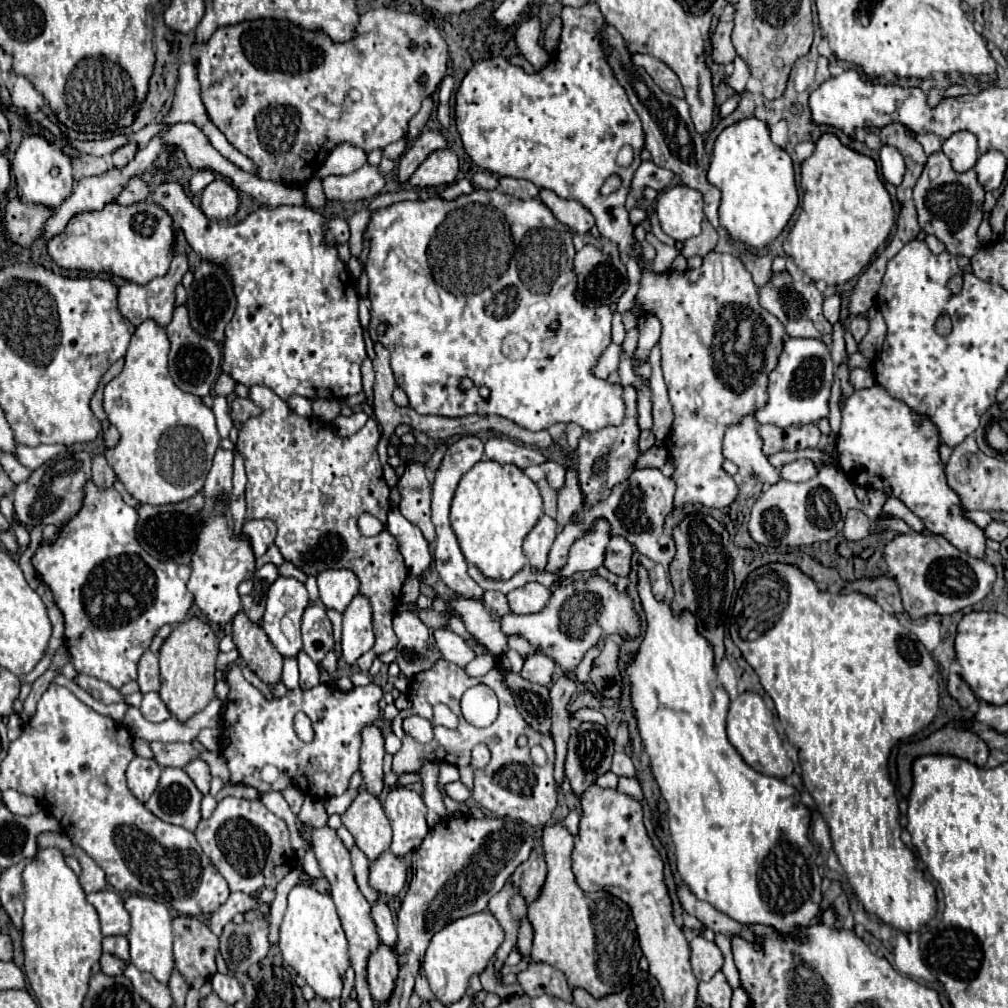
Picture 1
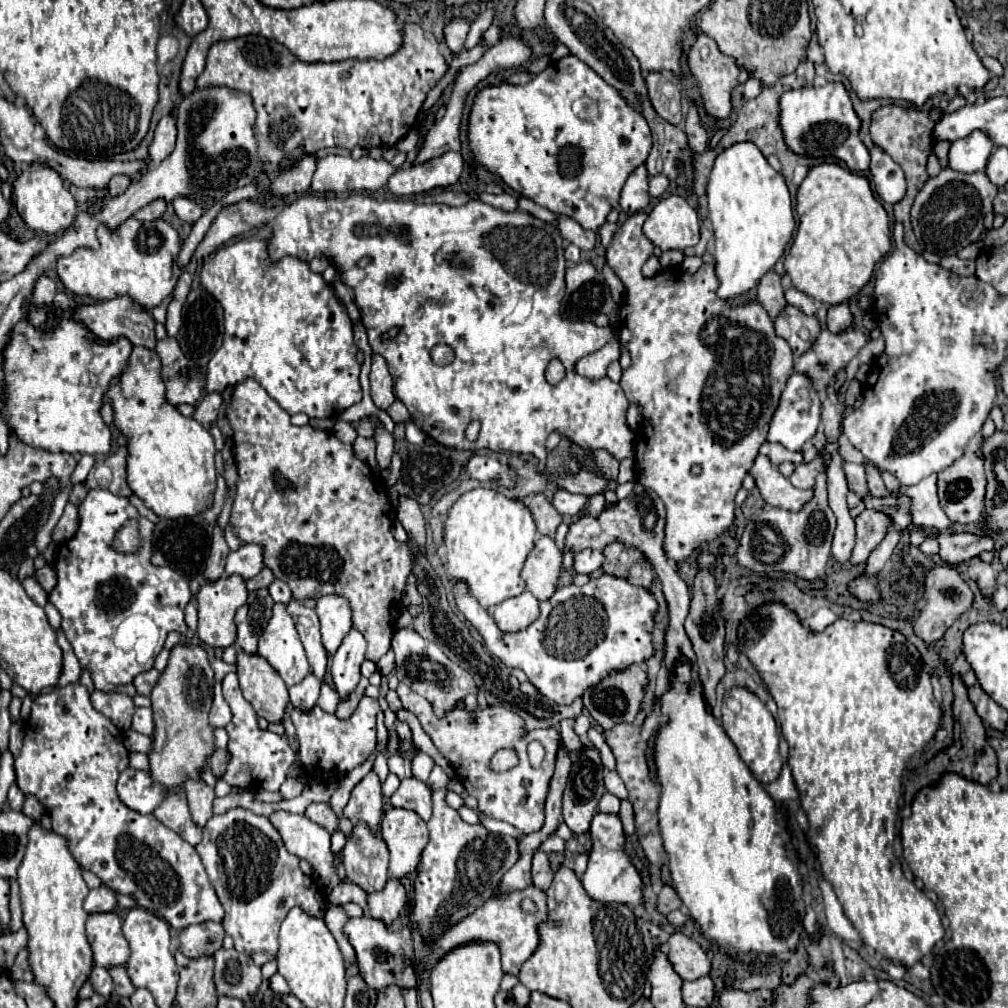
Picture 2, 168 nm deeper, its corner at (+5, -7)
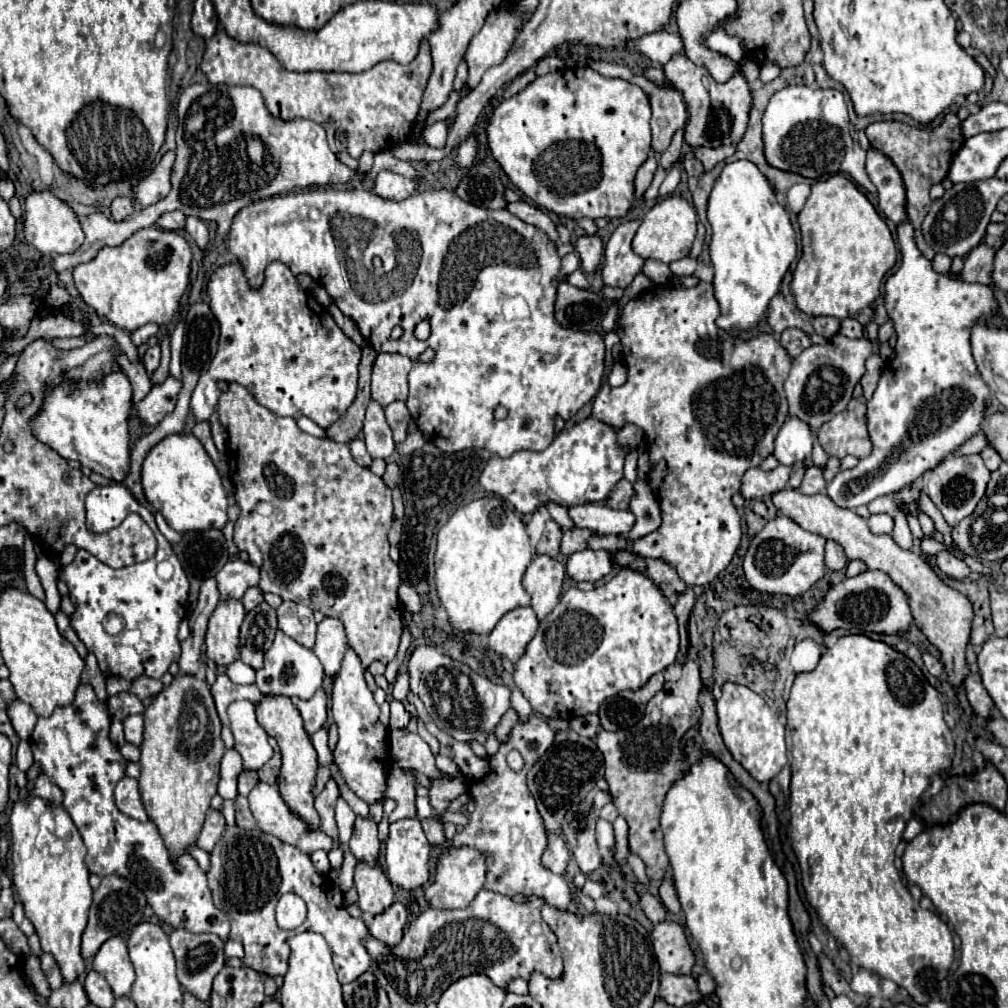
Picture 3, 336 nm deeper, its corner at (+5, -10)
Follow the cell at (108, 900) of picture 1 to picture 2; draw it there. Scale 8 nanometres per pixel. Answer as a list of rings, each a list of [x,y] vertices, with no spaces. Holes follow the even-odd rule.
[[[115,912],[89,914],[87,938],[93,948],[93,960],[97,966],[125,964],[129,958],[129,942],[121,932],[121,920]]]

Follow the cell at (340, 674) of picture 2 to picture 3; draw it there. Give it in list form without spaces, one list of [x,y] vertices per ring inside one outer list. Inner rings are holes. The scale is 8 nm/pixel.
[[[347,649],[341,671],[335,675],[333,681],[333,721],[339,729],[339,741],[335,749],[335,763],[341,771],[345,785],[367,805],[385,801],[385,787],[387,775],[391,771],[389,759],[389,741],[387,741],[387,727],[379,719],[379,705],[373,699],[365,679],[363,679],[363,665],[353,649]]]

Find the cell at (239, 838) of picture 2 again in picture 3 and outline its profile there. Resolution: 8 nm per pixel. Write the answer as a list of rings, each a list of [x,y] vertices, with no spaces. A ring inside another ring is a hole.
[[[227,825],[221,841],[211,853],[211,871],[207,879],[215,907],[221,909],[231,923],[231,941],[239,941],[245,947],[243,963],[257,973],[269,977],[285,975],[289,969],[287,939],[297,931],[315,931],[327,939],[341,983],[355,981],[371,967],[369,953],[363,945],[369,935],[365,921],[355,919],[345,911],[341,889],[327,875],[323,877],[317,873],[305,851],[297,851],[297,847],[289,847],[261,829],[249,831],[237,825]],[[285,893],[295,893],[307,903],[307,919],[297,931],[283,931],[275,921],[275,905]]]

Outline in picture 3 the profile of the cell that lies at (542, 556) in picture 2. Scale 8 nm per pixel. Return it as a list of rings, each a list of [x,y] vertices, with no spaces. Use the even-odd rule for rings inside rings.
[[[537,555],[527,567],[523,587],[531,595],[531,609],[539,621],[545,619],[545,615],[559,603],[563,579],[565,567],[547,555]]]

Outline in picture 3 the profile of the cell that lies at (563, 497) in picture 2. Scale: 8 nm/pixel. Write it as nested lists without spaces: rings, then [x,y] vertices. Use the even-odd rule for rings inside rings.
[[[587,503],[587,505],[577,505],[569,509],[569,517],[575,521],[577,527],[589,529],[591,535],[603,537],[611,533],[629,533],[635,515],[629,511],[615,511],[607,505],[599,503]]]

